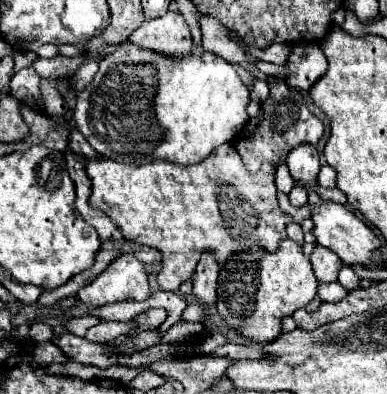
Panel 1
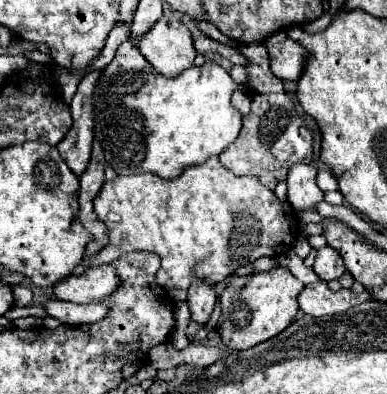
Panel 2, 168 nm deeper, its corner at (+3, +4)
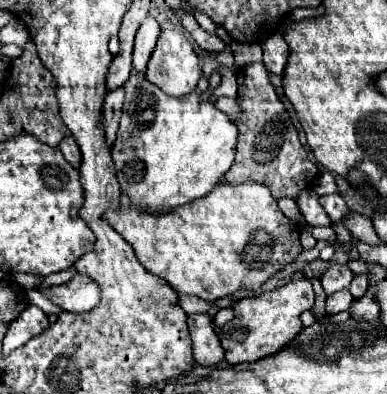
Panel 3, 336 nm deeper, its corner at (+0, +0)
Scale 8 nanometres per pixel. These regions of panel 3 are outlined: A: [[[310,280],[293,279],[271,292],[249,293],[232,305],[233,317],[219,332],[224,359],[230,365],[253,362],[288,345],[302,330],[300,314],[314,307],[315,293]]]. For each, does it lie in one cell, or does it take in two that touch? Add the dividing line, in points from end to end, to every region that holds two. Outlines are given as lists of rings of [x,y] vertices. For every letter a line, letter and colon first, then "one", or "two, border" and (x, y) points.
A: one

